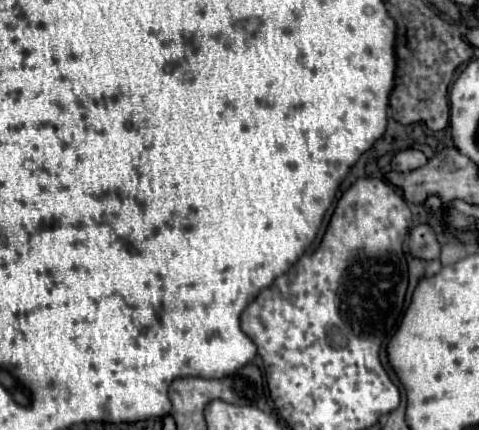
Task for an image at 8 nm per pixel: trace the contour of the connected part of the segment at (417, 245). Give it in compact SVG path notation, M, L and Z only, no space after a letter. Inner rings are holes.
M419 224L419 226L411 228L409 248L411 248L413 256L425 258L425 260L437 260L439 250L441 250L439 242L437 242L437 236L435 236L435 232L429 224Z

